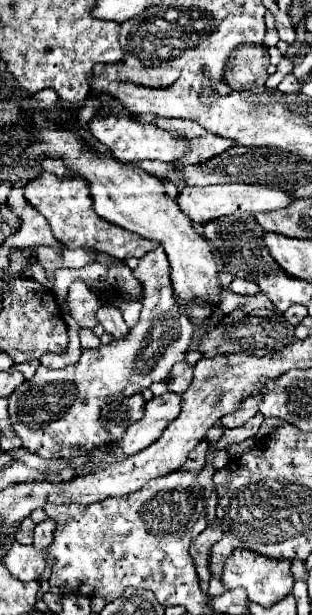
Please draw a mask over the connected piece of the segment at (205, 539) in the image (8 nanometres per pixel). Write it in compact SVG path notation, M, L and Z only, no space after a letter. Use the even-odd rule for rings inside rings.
M211 525L207 527L203 533L199 533L193 539L191 543L191 557L195 559L195 567L197 567L197 575L199 575L199 581L201 581L201 589L207 591L209 587L209 579L211 579L211 573L209 573L209 565L207 565L207 555L209 555L209 549L221 539L221 529L219 525Z

